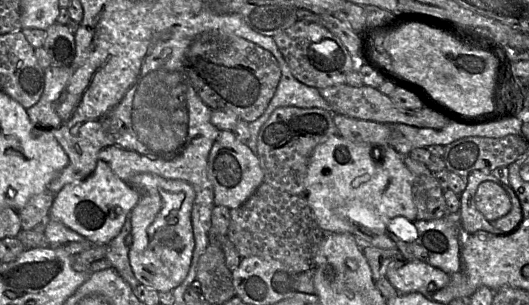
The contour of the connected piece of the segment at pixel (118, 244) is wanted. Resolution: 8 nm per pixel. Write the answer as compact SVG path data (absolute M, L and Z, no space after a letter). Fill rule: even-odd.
M129 214L120 233L109 243L106 258L111 263L112 268L134 289L140 283L135 277L129 262L131 231Z

